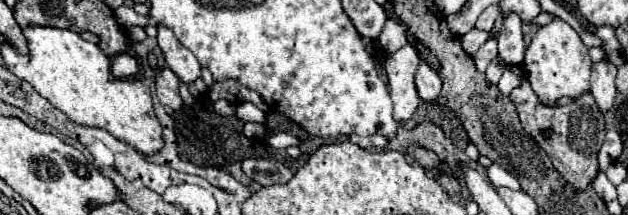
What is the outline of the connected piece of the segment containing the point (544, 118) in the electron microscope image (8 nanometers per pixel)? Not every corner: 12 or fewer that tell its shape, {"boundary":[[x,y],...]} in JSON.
{"boundary":[[529,81],[511,92],[523,128],[577,190],[597,174],[605,138],[591,96],[541,104]]}

